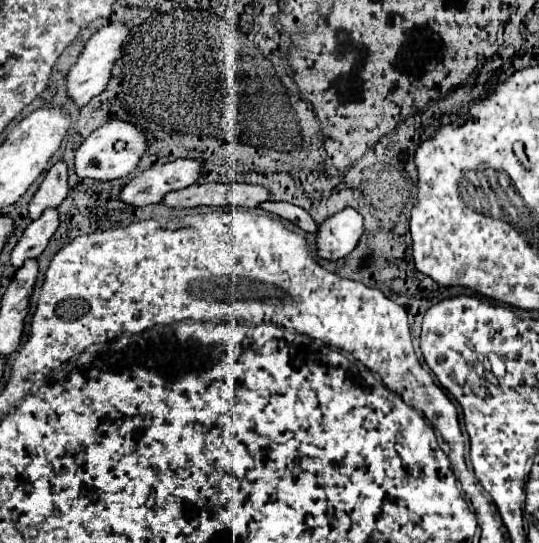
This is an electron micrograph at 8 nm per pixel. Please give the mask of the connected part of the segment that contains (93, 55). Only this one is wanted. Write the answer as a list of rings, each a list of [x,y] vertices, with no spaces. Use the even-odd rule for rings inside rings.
[[[119,22],[119,24],[109,24],[109,26],[101,28],[87,40],[77,64],[67,72],[67,96],[73,100],[73,104],[77,108],[83,108],[91,98],[95,98],[97,94],[101,94],[105,90],[109,76],[111,76],[113,62],[119,58],[121,46],[123,46],[127,34],[129,34],[129,28]]]

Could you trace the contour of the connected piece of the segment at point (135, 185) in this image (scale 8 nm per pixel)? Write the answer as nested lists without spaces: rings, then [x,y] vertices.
[[[189,158],[173,160],[163,166],[149,168],[139,176],[135,176],[133,180],[129,180],[121,188],[119,200],[129,206],[159,204],[167,192],[197,184],[199,174],[201,174],[201,162]]]

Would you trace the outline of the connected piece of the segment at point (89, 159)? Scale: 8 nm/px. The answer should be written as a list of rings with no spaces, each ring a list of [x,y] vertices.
[[[119,118],[109,120],[101,128],[97,128],[75,152],[75,174],[81,178],[93,178],[93,180],[115,180],[123,178],[129,172],[137,168],[139,158],[143,156],[147,148],[145,134],[139,126],[127,124]]]

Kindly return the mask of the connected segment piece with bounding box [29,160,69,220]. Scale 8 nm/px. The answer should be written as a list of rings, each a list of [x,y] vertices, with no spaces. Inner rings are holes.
[[[59,160],[57,164],[49,168],[45,180],[41,182],[33,200],[29,202],[29,218],[37,220],[43,214],[43,210],[57,208],[65,200],[67,190],[69,190],[67,188],[67,164]]]

